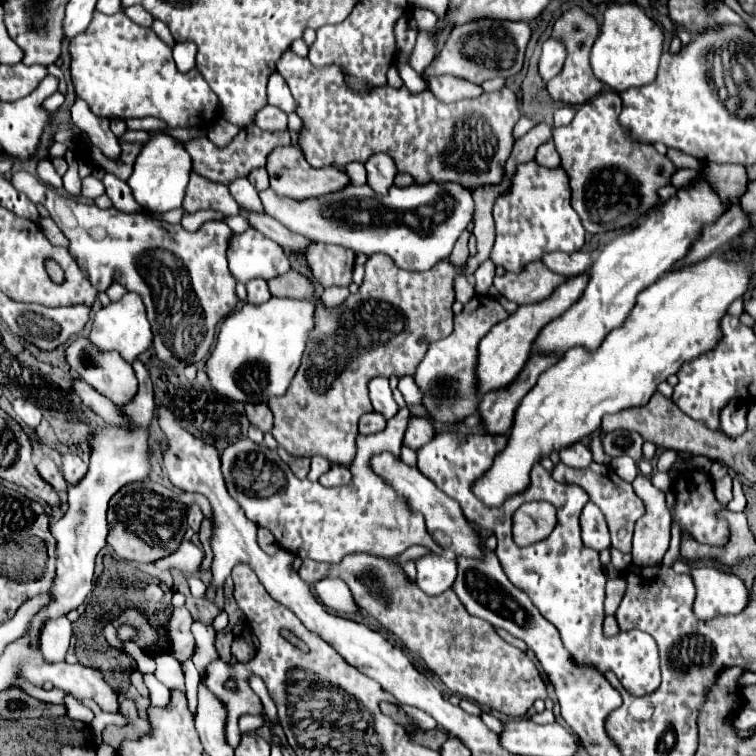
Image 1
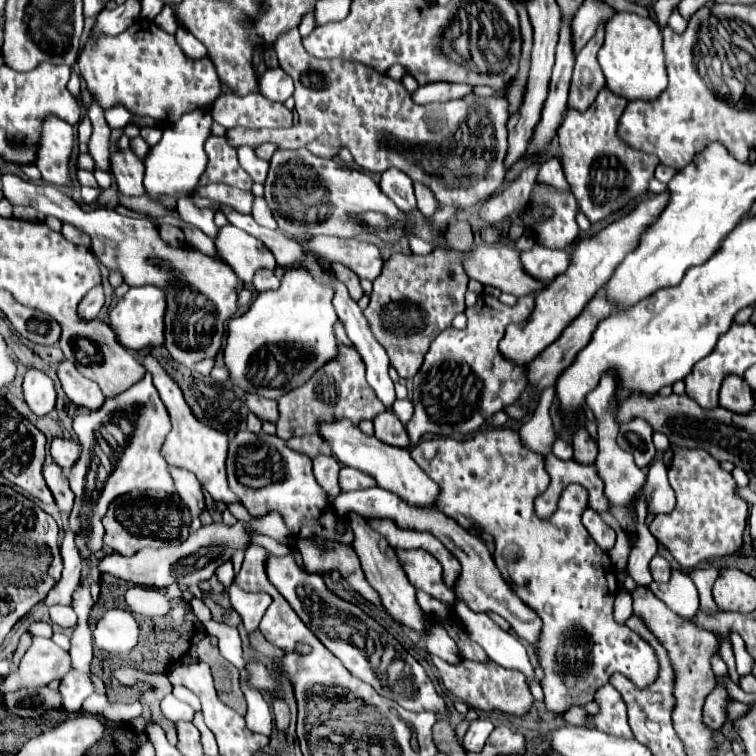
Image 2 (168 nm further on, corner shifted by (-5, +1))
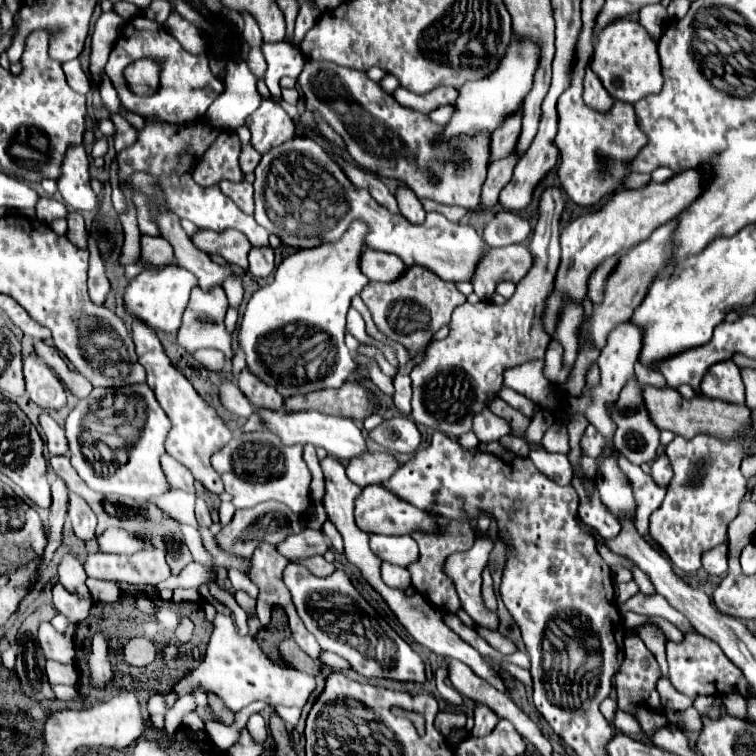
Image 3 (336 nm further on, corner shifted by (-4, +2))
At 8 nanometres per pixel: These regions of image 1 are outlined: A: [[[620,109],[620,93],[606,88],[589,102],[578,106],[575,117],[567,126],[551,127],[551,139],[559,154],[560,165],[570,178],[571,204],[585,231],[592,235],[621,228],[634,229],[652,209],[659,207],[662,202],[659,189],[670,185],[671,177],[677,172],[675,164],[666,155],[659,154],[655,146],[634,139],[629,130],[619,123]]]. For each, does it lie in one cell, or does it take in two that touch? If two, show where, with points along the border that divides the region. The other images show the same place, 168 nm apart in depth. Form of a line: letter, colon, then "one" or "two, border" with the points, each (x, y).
A: one

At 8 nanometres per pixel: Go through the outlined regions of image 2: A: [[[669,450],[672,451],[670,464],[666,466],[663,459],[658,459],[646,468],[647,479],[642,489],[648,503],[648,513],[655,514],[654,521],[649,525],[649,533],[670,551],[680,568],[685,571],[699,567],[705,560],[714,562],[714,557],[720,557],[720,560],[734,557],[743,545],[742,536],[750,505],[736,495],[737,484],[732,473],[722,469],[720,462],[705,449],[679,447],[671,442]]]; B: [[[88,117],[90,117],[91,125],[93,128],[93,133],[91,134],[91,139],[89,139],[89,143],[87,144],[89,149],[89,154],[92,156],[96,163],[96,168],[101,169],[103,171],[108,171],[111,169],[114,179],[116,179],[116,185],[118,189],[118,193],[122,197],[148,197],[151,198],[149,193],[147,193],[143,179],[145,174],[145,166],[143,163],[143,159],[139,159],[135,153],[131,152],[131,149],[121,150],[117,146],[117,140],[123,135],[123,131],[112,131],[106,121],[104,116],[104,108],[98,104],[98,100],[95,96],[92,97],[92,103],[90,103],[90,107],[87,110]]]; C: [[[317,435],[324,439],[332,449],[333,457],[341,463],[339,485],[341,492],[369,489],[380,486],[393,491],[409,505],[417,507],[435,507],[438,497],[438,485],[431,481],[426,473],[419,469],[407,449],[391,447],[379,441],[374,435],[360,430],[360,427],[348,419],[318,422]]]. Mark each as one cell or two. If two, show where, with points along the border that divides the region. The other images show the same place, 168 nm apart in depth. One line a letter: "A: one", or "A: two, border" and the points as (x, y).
A: two, border (667, 466), (666, 476), (674, 492), (675, 503), (669, 512), (658, 513), (655, 516)
B: two, border (111, 135), (108, 157), (110, 168)
C: two, border (341, 466), (347, 465), (366, 472), (376, 481), (377, 485)

